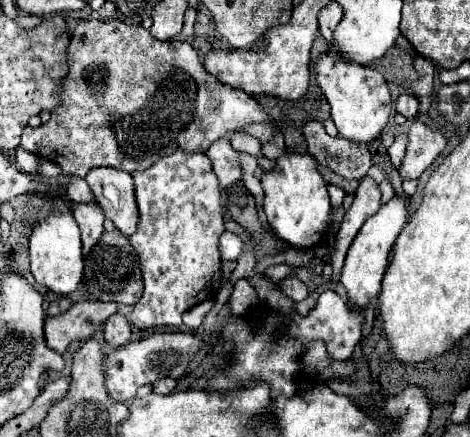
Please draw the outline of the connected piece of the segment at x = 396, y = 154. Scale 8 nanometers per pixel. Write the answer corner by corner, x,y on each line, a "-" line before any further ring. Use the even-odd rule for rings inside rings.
397,132
397,138
395,138
393,146
387,150
393,166
401,164
403,156
405,156
405,148
407,148
407,132

